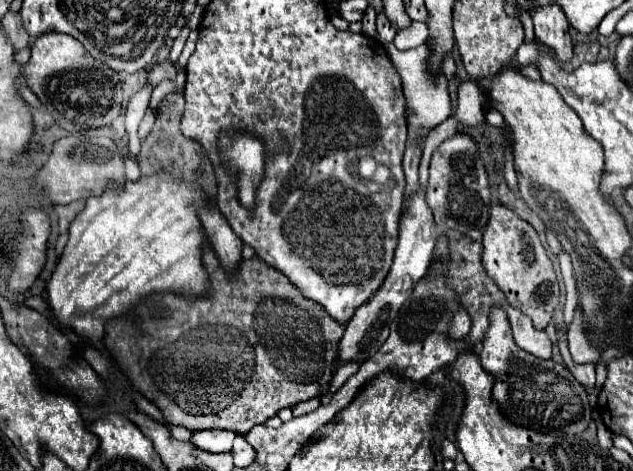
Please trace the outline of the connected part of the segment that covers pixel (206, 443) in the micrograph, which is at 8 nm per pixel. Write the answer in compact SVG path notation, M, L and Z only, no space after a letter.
M226 429L198 431L192 435L192 443L210 453L224 453L224 451L232 451L234 435L236 435L234 431L226 431Z

